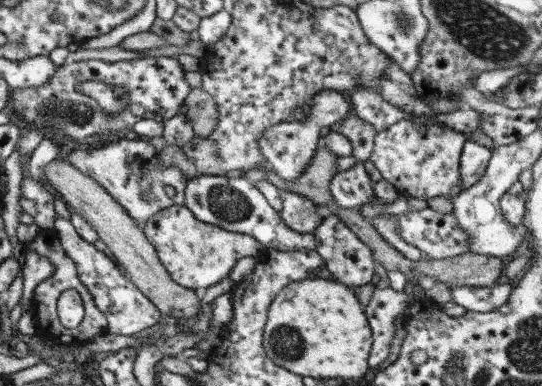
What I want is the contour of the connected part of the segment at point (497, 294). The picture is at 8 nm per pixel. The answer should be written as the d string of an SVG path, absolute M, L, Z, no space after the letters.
M495 284L491 288L449 288L451 290L451 302L463 306L467 312L487 314L493 310L499 310L505 302L509 302L511 296L511 284Z

